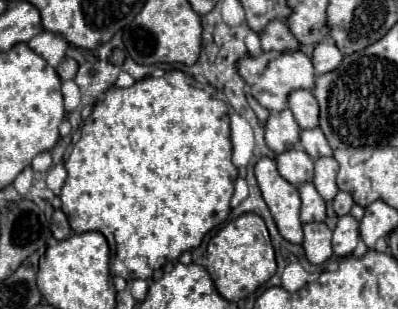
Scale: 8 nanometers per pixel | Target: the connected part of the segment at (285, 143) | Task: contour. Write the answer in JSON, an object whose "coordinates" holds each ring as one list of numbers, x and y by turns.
{"coordinates":[[290,109,270,115,266,123,266,143,274,153,284,153,294,149,300,139,300,127]]}

